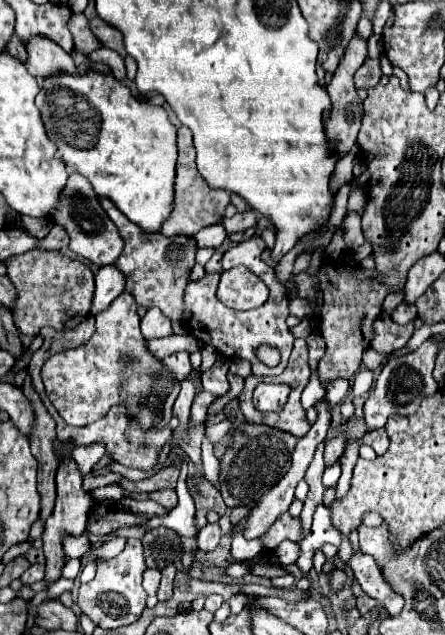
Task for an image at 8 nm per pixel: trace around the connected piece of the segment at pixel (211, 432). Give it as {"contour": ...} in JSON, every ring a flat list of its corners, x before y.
{"contour":[[223,420,223,422,215,424,215,426,209,426,209,428,205,430,205,436,207,436,209,442,215,446,215,444,221,442,223,436,229,432,229,426,231,426,231,420]]}

